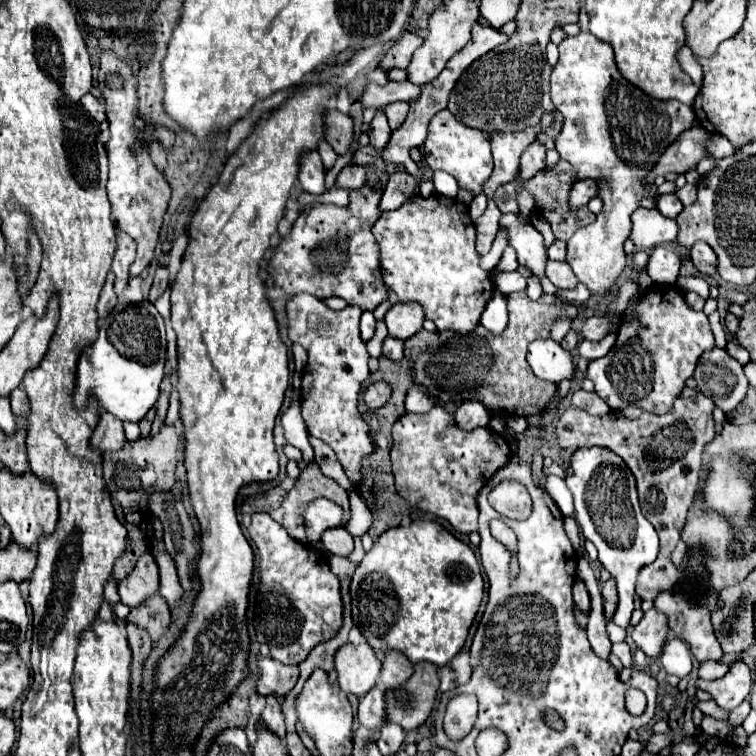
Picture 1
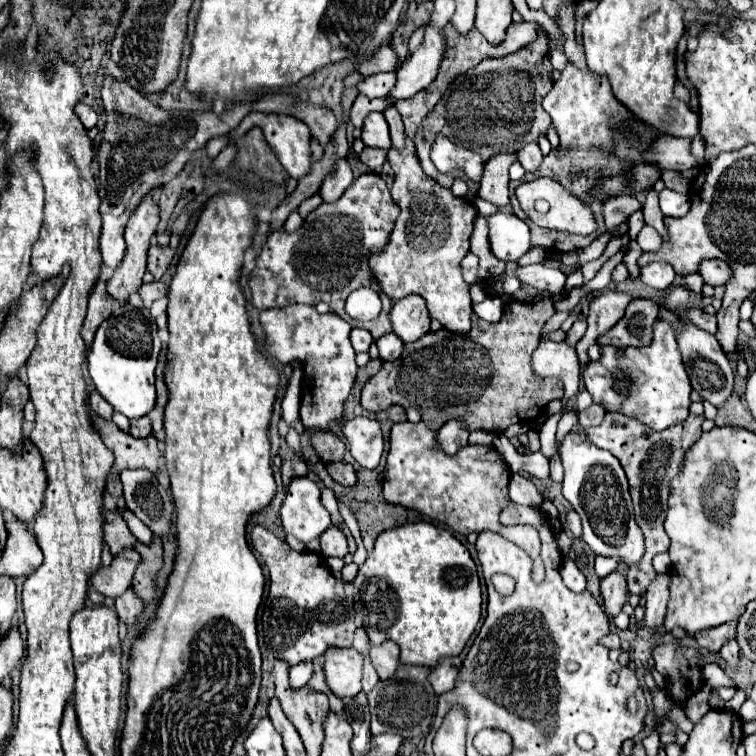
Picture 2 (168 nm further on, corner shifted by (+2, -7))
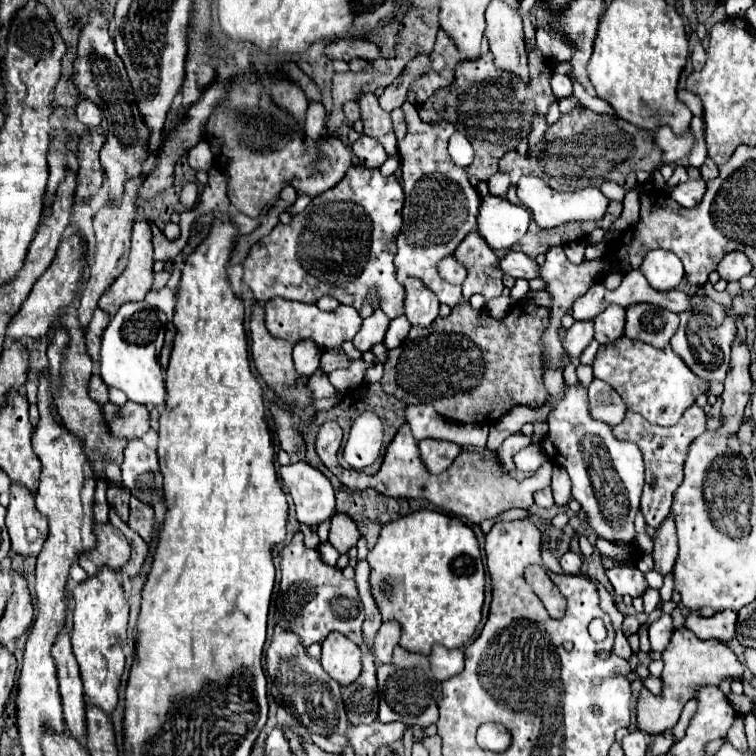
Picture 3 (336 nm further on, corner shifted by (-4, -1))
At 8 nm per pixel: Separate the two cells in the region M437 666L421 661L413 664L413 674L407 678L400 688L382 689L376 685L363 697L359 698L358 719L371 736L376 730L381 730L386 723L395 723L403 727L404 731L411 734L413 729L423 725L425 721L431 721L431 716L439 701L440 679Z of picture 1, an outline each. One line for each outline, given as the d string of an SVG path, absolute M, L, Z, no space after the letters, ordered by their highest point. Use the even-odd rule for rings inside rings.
M421 661L413 664L413 674L407 678L400 688L384 689L385 697L385 717L386 723L395 723L403 727L404 731L411 734L413 729L423 725L425 721L431 721L431 716L439 701L440 679L437 672L437 666Z
M376 685L363 697L359 698L358 719L361 726L364 726L371 736L376 730L381 730L385 717L384 689Z

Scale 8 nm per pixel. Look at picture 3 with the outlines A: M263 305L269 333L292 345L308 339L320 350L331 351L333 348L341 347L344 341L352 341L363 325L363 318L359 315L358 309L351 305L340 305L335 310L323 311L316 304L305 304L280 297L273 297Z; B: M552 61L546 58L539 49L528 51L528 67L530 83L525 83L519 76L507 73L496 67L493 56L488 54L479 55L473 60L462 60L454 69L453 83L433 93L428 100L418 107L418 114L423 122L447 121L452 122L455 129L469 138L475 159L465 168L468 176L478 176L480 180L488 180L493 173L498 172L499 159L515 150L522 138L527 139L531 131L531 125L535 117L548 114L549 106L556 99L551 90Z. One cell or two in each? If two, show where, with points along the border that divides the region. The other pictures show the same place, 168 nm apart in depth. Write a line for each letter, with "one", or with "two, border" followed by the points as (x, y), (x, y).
A: one
B: one

